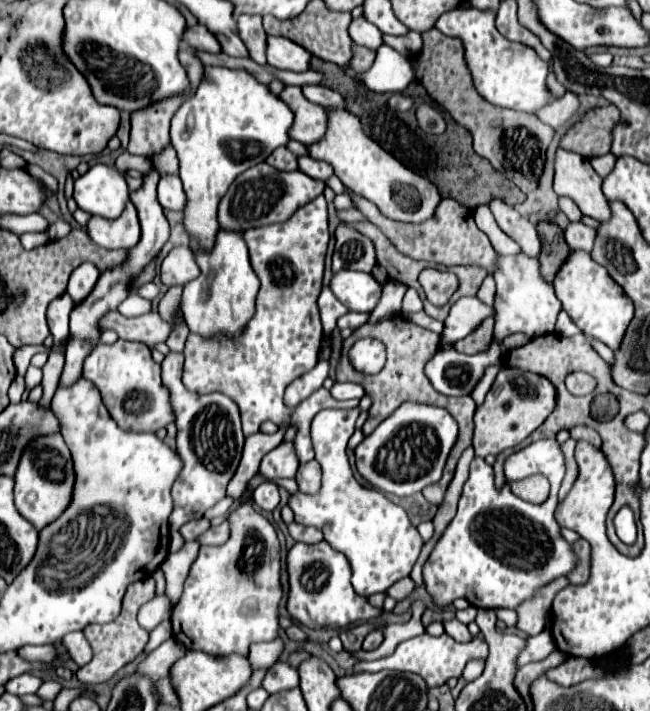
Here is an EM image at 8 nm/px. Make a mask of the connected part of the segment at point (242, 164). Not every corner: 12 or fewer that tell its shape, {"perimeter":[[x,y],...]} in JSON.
{"perimeter":[[206,67],[170,139],[202,249],[218,203],[290,141],[294,113],[246,71]]}

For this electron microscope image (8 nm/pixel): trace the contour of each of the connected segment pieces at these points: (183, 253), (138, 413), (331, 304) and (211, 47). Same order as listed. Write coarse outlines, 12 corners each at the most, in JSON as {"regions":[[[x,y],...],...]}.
{"regions":[[[188,245],[160,265],[162,283],[184,285],[200,275]],[[142,343],[98,345],[84,379],[122,429],[174,421],[160,365]],[[322,287],[318,309],[324,333],[336,329],[338,317],[348,313],[330,287]],[[204,25],[188,27],[186,43],[200,51],[222,53],[222,45]]]}

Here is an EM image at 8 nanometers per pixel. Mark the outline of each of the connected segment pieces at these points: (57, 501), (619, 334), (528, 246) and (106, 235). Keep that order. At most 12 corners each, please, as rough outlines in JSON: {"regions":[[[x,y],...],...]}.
{"regions":[[[62,435],[26,447],[14,501],[38,531],[70,505],[76,481]],[[584,251],[554,279],[584,335],[620,349],[634,303]],[[500,199],[490,201],[500,229],[528,257],[540,255],[534,223]],[[136,207],[114,221],[90,217],[86,233],[98,247],[132,249],[140,241]]]}

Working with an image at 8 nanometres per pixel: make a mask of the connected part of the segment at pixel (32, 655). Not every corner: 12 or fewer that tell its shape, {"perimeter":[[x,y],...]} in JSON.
{"perimeter":[[52,645],[18,649],[28,661],[50,663],[56,657]]}

